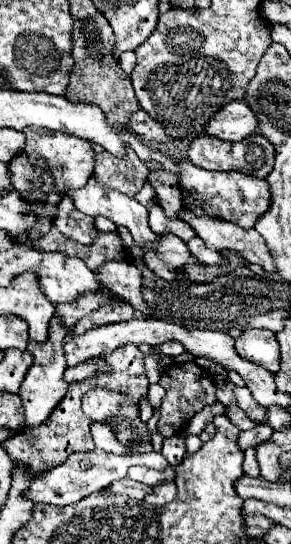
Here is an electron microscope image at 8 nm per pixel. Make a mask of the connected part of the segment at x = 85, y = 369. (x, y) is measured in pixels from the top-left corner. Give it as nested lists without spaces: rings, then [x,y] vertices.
[[[92,358],[88,362],[82,362],[74,368],[66,368],[64,372],[64,380],[68,384],[72,382],[80,382],[80,380],[88,380],[88,378],[94,378],[94,376],[100,376],[104,372],[110,372],[110,364],[104,360],[104,358]]]

